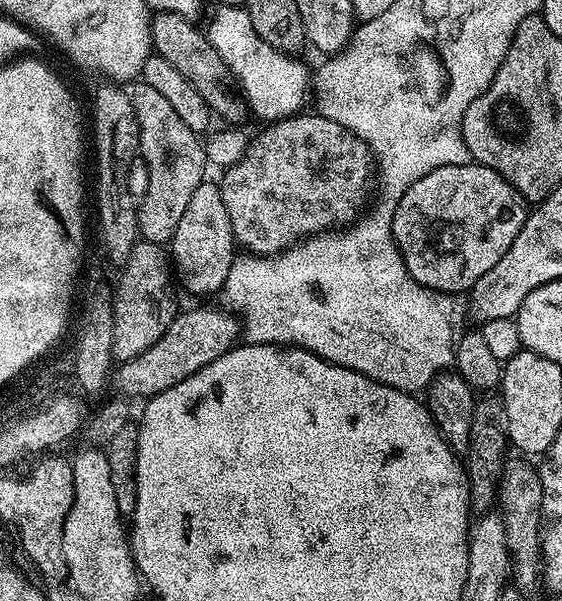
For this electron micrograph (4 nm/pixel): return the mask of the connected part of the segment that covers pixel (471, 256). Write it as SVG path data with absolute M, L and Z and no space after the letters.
M477 164L441 166L432 172L428 172L428 176L420 176L420 180L416 180L416 184L412 184L412 188L408 188L408 192L404 192L404 196L400 196L392 220L394 243L398 245L398 251L402 254L402 259L406 265L406 271L410 273L410 277L414 281L420 283L421 286L428 287L430 290L439 290L442 294L451 296L465 295L474 287L476 280L480 280L480 276L484 276L484 272L491 270L499 262L500 256L504 256L504 252L508 252L508 248L512 248L512 240L516 240L520 228L526 223L527 213L528 203L526 199L523 198L522 193L515 186L508 180L504 180L504 176L500 176L500 172Z

